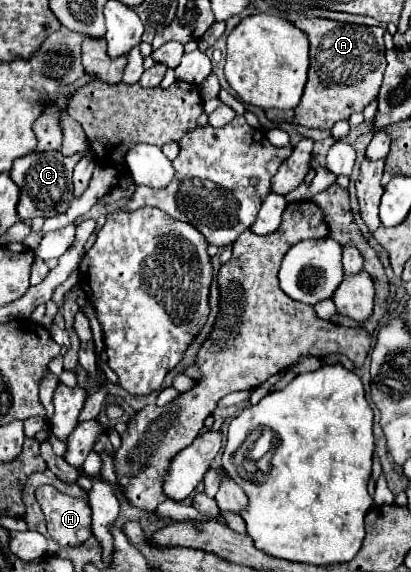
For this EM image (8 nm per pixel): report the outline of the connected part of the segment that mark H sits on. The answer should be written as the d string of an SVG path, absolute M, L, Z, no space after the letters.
M53 486L35 490L47 520L49 536L59 546L79 546L91 536L91 506L83 498L57 492Z

